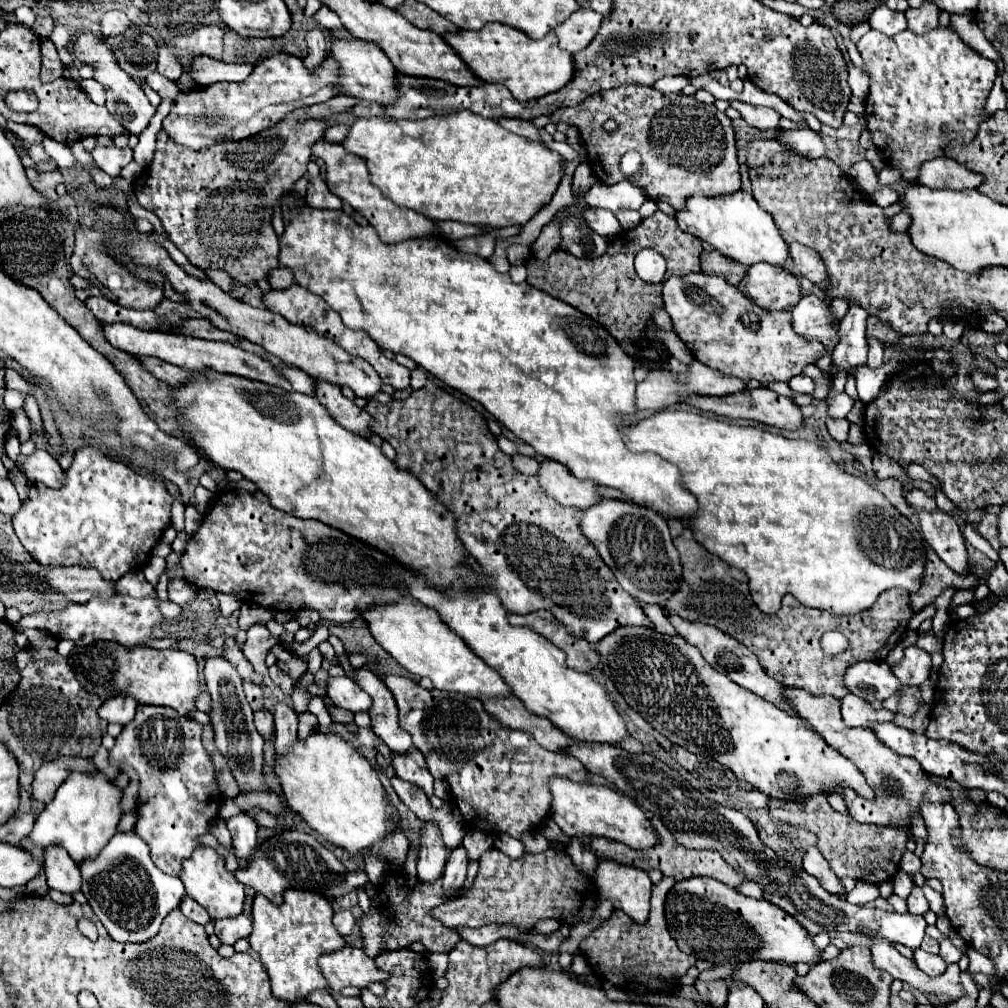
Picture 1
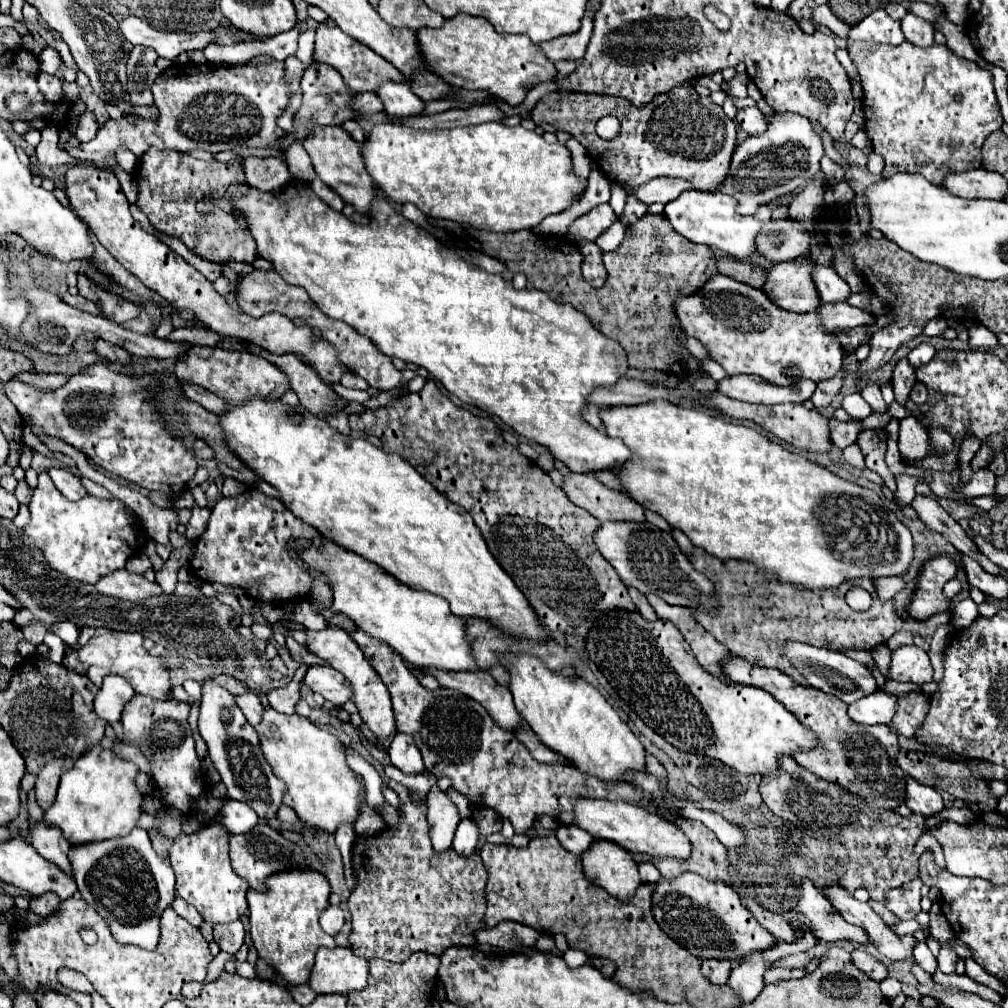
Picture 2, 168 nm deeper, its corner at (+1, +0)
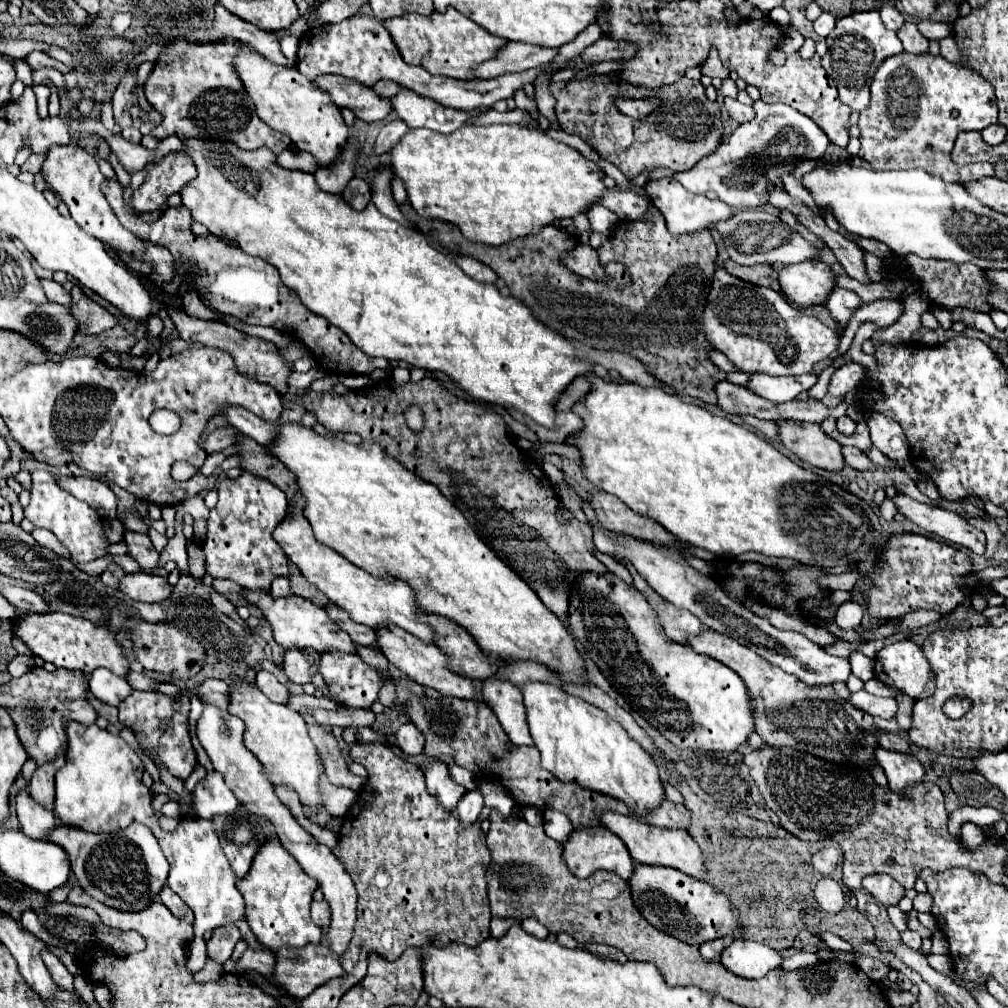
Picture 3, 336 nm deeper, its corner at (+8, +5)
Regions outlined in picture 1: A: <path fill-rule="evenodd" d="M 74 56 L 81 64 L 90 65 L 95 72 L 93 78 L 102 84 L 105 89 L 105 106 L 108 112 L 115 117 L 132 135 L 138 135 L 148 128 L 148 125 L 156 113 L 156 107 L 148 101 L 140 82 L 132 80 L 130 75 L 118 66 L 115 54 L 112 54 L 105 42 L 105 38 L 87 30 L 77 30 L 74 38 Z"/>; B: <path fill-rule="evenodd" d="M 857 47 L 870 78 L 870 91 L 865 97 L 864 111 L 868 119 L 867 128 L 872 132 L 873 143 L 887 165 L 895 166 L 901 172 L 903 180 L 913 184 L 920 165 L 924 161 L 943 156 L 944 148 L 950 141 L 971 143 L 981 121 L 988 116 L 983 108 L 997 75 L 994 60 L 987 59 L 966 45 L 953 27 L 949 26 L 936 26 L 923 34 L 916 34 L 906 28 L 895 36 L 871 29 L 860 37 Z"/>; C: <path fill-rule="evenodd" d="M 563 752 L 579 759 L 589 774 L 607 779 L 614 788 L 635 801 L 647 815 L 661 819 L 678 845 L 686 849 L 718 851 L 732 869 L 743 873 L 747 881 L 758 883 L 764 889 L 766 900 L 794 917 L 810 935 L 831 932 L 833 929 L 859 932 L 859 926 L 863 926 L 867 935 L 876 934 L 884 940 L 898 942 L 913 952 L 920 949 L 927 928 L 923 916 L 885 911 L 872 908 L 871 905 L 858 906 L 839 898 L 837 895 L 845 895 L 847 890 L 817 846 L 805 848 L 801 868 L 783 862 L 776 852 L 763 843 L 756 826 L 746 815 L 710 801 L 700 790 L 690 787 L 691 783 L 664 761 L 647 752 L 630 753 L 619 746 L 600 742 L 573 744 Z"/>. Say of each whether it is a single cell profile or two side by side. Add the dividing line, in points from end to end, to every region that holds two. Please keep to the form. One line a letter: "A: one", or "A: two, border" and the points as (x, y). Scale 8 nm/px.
A: one
B: one
C: two, border (801, 868), (803, 867), (829, 892), (836, 896)

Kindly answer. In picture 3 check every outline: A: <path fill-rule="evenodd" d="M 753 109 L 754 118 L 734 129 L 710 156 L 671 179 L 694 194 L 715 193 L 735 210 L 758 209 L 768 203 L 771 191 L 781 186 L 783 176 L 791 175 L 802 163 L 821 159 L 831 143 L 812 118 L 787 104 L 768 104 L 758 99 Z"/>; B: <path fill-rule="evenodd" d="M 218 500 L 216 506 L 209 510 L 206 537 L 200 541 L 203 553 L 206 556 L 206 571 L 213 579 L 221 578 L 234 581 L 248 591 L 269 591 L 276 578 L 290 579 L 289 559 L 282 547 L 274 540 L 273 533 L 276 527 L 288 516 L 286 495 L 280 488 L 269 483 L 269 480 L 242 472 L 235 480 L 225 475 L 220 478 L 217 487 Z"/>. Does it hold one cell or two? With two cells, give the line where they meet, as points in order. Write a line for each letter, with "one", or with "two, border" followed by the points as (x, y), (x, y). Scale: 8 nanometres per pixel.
A: one
B: one

